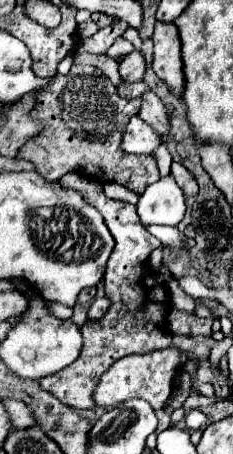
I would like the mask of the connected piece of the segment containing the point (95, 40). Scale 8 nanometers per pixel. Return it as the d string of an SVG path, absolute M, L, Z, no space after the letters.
M115 22L111 26L105 26L97 34L93 34L91 38L83 38L79 42L77 50L89 52L89 54L105 54L113 46L113 42L125 32L125 28L127 28L127 24L123 24L123 22Z

